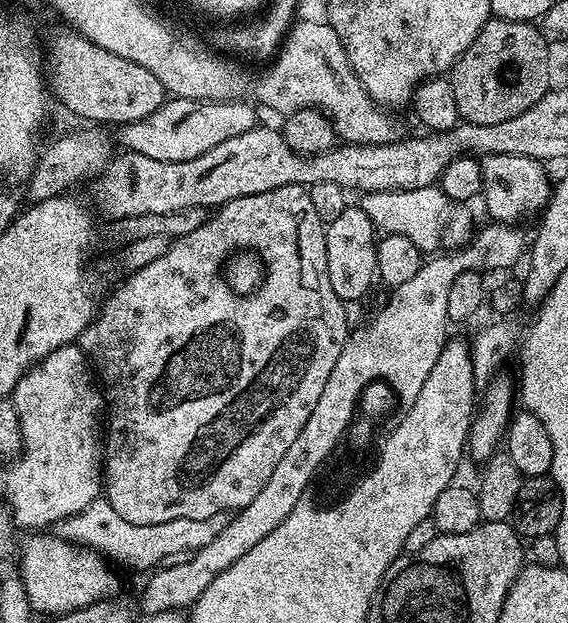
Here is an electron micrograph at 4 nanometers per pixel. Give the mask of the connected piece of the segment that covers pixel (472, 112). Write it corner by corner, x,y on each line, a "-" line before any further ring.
497,18
487,20
486,25
480,30
480,34
472,42
472,46
468,46
468,50
464,50
464,54
454,63
453,69
448,76
452,86
452,94
456,94
456,110
459,117
468,124
505,122
507,118
516,118
516,114
524,114
524,110
528,110
528,106
536,106
536,102
540,102
540,98
544,98
544,94
551,91
552,88
552,83
550,84
550,52
546,47
548,47
546,37
533,23
524,20
499,20

